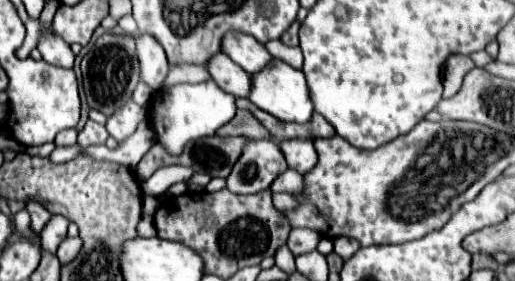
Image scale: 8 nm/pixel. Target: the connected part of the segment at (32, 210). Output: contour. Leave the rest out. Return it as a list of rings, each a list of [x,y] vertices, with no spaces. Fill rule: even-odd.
[[[30,201],[30,203],[26,205],[26,209],[28,209],[30,217],[32,217],[32,229],[34,229],[34,231],[40,231],[40,229],[46,225],[46,221],[50,219],[50,213],[44,209],[44,205],[40,205],[40,203],[36,203],[36,201]]]

